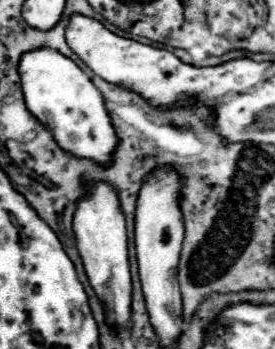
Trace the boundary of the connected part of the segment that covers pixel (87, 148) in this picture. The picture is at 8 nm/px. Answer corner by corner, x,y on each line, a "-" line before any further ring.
37,48
25,52
19,60
19,76
29,112
41,120
41,124
55,136
63,150
81,158
91,158
105,166
111,162
111,152
117,146
117,136
105,110
105,100
71,58
55,52
53,48

